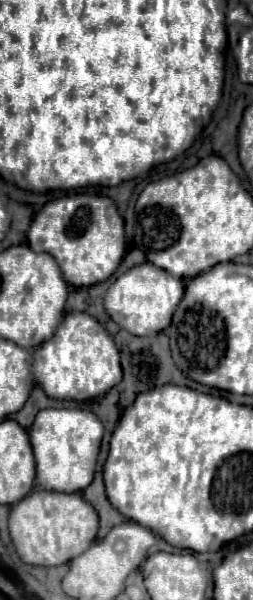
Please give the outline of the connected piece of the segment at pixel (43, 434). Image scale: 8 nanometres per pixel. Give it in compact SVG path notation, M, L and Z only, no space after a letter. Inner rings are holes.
M44 409L30 427L30 443L36 457L36 485L46 491L76 493L94 479L94 467L100 451L104 427L92 411L86 409Z

